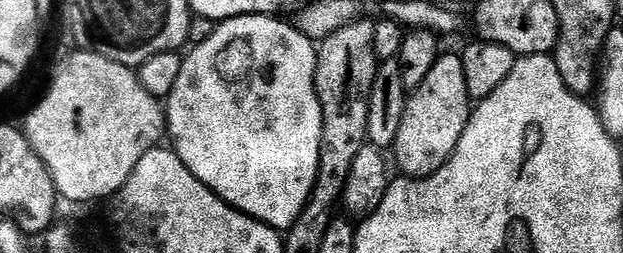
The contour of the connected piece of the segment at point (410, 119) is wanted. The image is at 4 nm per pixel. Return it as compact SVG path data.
M439 54L436 65L415 91L409 92L404 121L400 121L400 133L392 148L394 159L403 176L426 179L435 175L452 157L460 137L470 120L472 100L464 77L461 54Z

